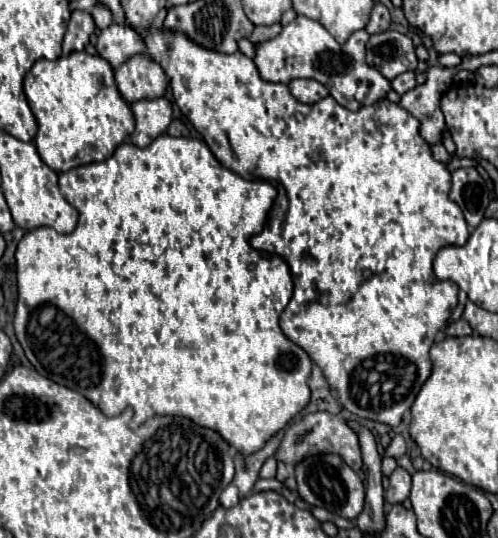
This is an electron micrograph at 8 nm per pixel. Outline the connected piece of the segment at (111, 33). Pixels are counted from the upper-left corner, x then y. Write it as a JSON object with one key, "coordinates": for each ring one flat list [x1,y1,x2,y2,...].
{"coordinates":[[112,23,110,27,100,31,96,51,112,65,112,69,118,69,132,55,144,53,144,41,132,27]]}

